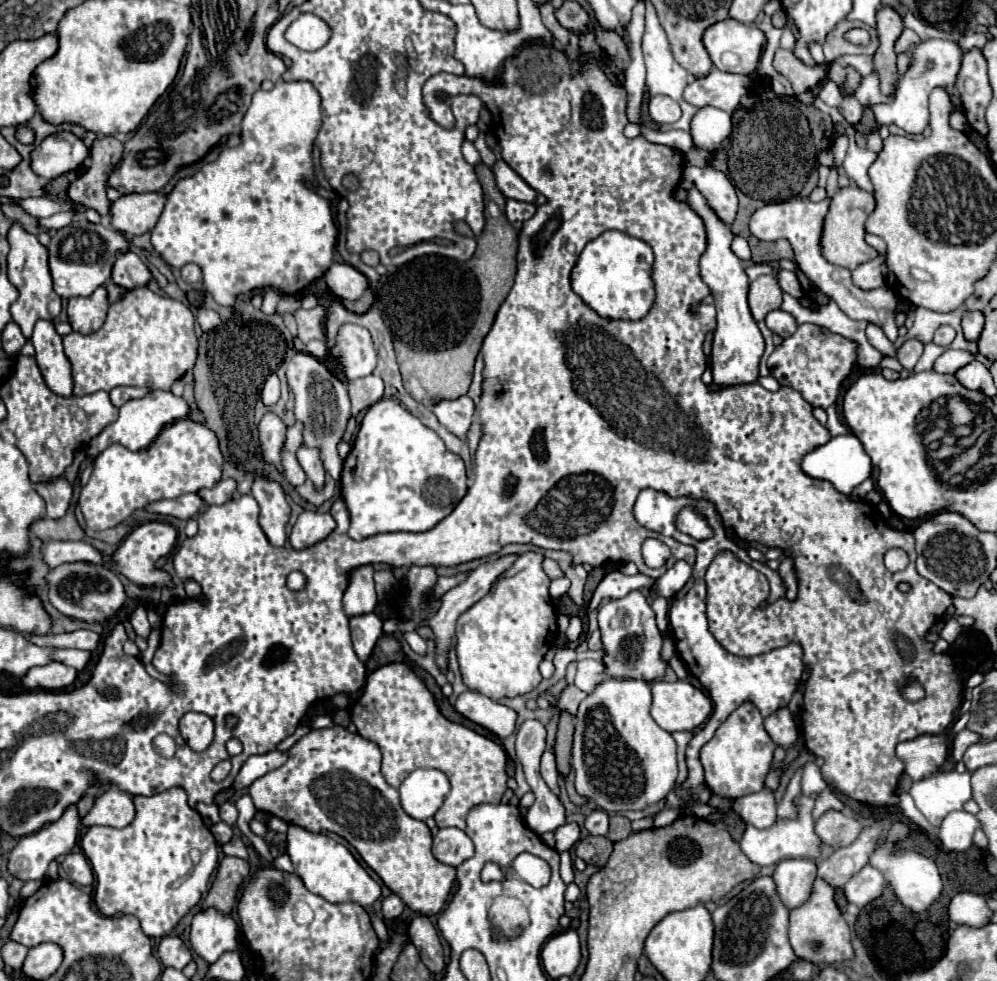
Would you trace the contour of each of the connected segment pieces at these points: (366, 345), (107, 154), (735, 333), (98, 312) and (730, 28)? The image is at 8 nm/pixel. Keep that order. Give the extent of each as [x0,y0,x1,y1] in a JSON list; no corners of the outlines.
[[332,325,376,381],[68,135,122,217],[686,187,764,387],[68,285,108,333],[704,19,764,75]]

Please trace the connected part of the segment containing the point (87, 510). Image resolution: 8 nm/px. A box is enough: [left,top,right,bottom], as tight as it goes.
[78,419,224,531]

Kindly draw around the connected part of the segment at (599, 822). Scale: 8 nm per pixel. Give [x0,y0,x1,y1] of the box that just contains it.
[584,811,608,835]

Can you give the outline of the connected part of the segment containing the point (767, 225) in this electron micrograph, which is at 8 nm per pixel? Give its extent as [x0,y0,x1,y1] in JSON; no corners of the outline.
[750,168,898,341]

